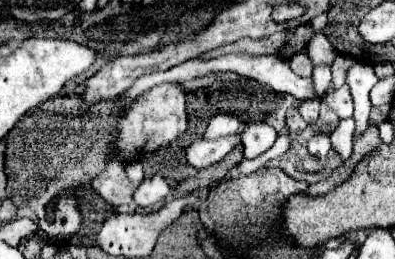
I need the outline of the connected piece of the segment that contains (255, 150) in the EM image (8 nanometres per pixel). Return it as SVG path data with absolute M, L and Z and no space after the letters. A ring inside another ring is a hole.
M248 123L246 131L242 133L242 145L244 145L244 157L254 159L268 151L276 141L276 131L266 123Z

